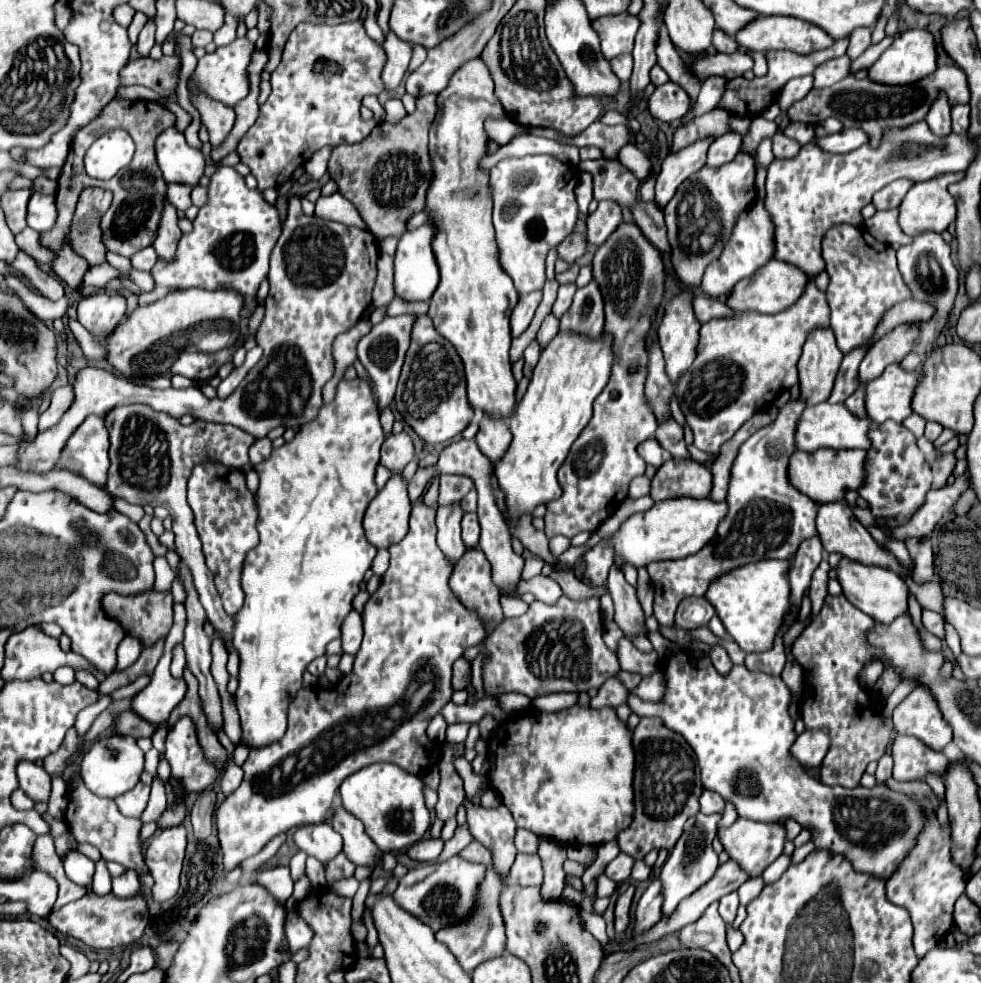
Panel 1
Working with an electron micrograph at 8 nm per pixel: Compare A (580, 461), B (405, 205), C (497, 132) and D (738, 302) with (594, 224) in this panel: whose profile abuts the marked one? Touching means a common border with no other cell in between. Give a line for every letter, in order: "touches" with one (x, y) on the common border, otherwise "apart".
A: touches (610, 234)
B: apart
C: apart
D: apart

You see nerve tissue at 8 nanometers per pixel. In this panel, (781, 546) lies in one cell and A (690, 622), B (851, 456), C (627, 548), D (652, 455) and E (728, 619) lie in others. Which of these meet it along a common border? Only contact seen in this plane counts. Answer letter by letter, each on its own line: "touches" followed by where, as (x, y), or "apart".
A: touches (679, 604)
B: touches (796, 486)
C: touches (701, 547)
D: apart
E: touches (744, 565)

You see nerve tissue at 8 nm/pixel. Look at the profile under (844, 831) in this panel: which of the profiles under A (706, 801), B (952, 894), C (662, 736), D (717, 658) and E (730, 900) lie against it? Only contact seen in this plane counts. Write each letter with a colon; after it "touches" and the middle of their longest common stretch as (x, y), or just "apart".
A: touches (716, 791)
B: touches (915, 841)
C: touches (684, 739)
D: touches (718, 671)
E: apart

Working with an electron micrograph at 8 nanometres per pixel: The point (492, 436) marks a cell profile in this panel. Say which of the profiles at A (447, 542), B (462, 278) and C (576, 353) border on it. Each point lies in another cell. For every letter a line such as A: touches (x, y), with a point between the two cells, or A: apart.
A: apart
B: touches (496, 416)
C: touches (509, 443)

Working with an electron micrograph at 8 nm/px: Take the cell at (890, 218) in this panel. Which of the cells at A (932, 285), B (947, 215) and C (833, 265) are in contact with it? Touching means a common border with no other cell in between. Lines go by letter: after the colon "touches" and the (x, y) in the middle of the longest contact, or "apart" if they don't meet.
A: touches (906, 243)
B: touches (900, 226)
C: touches (876, 238)

